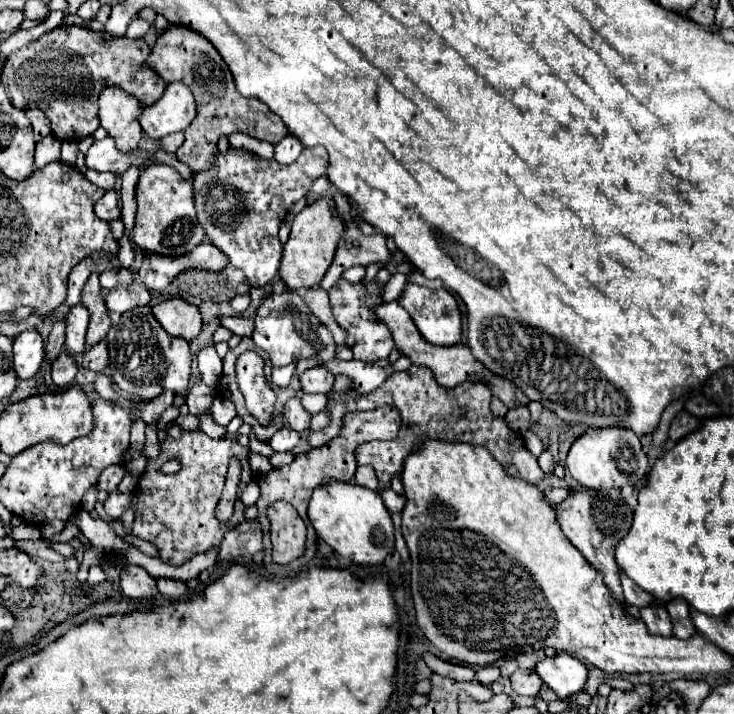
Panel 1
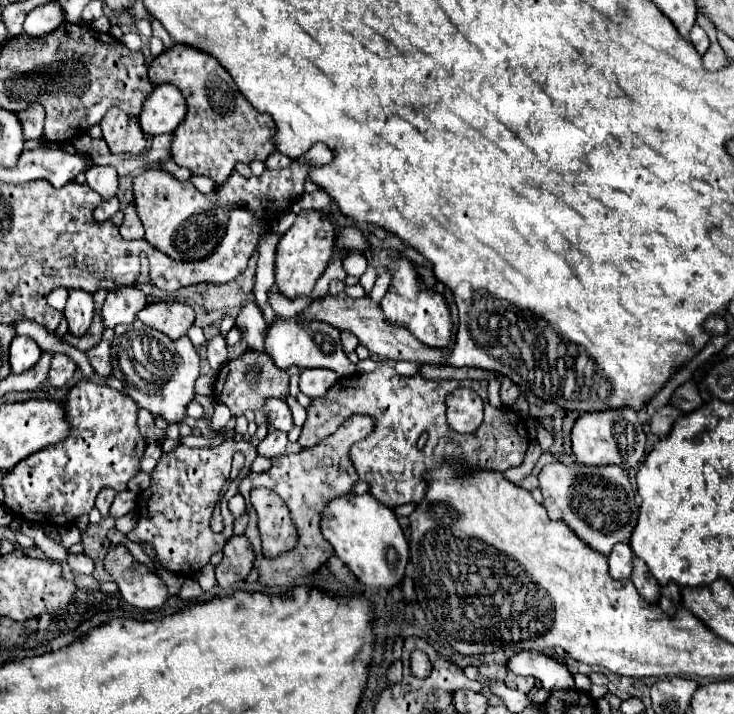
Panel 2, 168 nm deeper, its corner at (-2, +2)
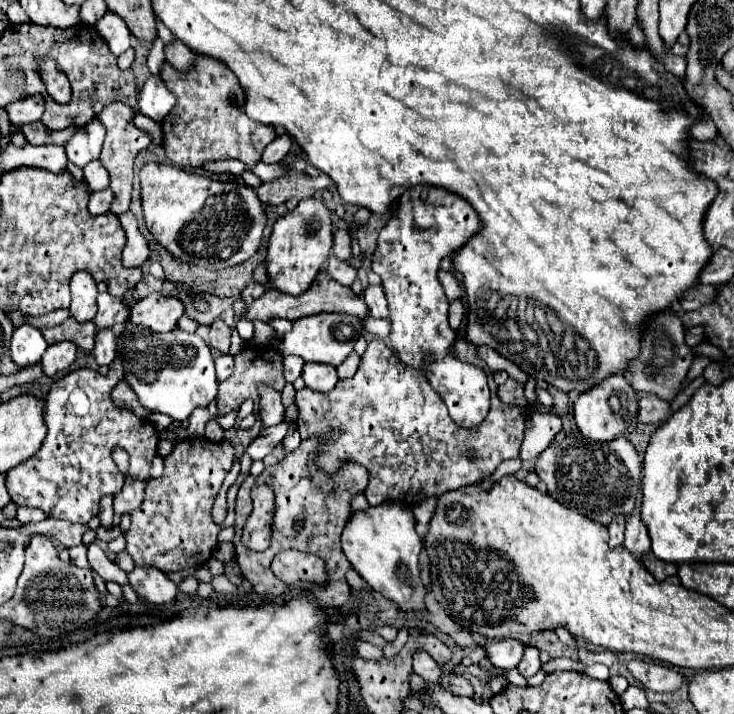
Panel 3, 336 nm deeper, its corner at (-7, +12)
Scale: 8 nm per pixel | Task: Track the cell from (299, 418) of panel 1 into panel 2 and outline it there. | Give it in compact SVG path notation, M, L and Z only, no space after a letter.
M270 398L270 402L266 402L266 414L270 418L270 426L290 432L294 428L294 418L292 418L292 410L288 408L286 400L276 400Z

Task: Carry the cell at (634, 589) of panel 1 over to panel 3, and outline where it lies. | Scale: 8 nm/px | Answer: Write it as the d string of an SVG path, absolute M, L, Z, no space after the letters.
M617 514L613 518L613 522L607 526L609 530L609 538L611 538L611 546L619 546L623 542L623 532L625 532L625 516Z

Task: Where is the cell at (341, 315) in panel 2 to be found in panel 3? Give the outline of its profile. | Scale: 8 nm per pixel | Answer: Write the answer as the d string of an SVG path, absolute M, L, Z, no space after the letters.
M321 270L313 284L309 286L309 290L305 290L303 294L299 296L289 296L289 294L281 294L279 290L275 288L267 288L265 294L257 300L253 300L251 308L245 312L245 320L261 320L261 322L269 322L273 318L287 318L287 320L299 320L303 316L311 316L311 314L319 314L319 312L347 312L347 314L353 314L353 316L359 316L359 318L365 318L369 316L369 310L367 310L367 304L361 300L361 296L353 294L351 288L339 284L337 280L333 280L329 276L327 270Z

